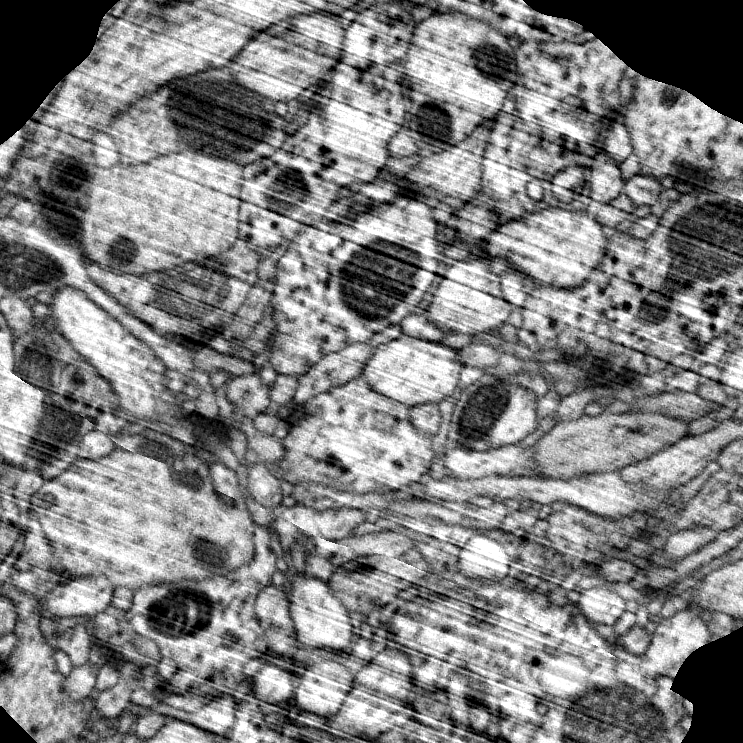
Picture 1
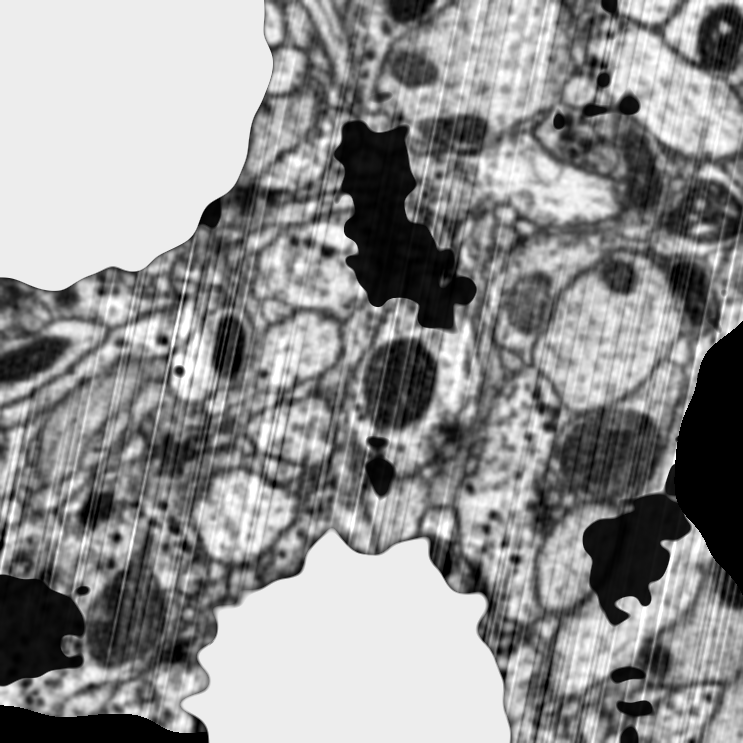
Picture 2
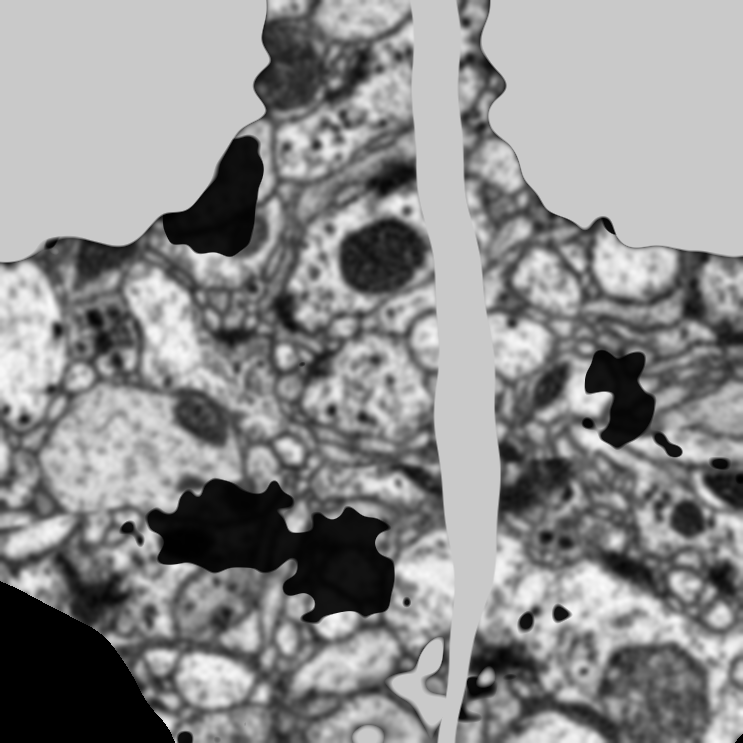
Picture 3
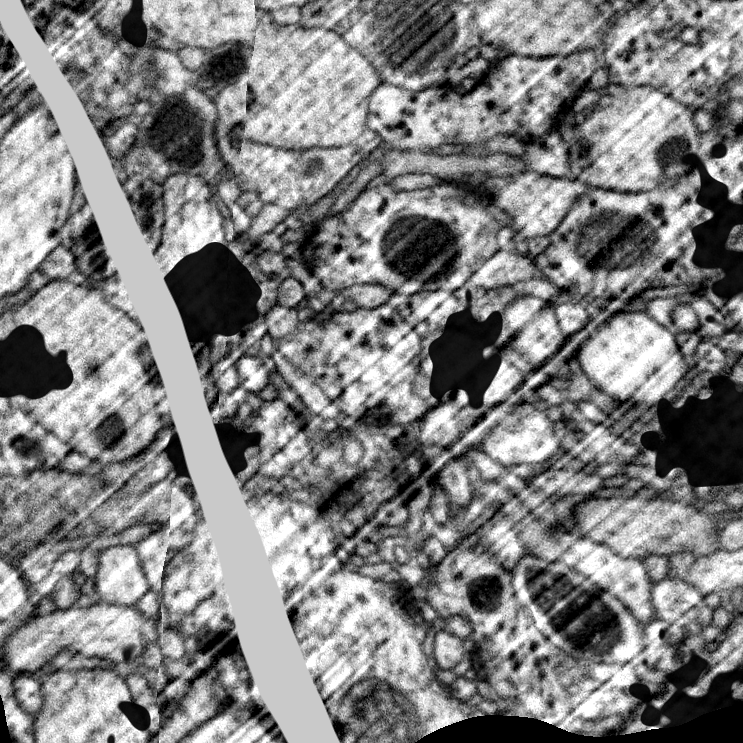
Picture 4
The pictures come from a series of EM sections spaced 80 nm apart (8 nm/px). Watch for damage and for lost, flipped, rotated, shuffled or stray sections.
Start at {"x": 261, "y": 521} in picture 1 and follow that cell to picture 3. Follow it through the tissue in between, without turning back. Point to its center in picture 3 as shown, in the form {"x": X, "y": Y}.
{"x": 262, "y": 463}

